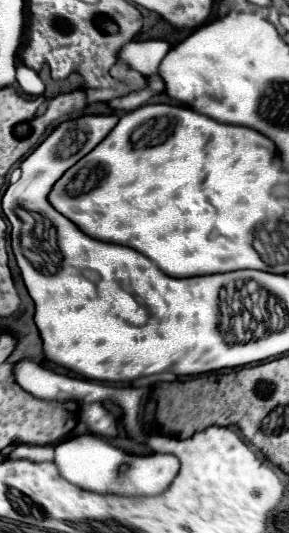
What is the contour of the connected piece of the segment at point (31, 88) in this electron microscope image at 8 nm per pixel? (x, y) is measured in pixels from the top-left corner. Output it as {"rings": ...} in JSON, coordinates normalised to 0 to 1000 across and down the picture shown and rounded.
{"rings":[[[62,120],[55,124],[55,154],[69,158],[69,165],[90,173],[90,176],[145,176],[152,173],[152,154],[131,146],[131,139],[118,131],[104,131],[97,124],[83,120]]]}

